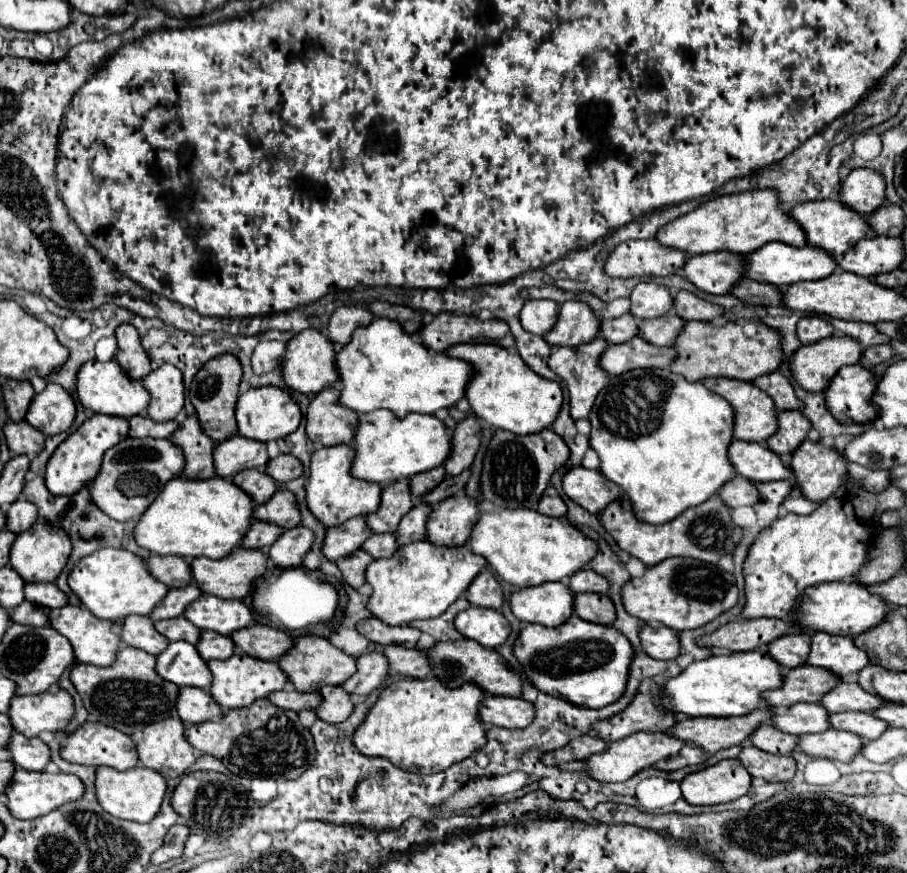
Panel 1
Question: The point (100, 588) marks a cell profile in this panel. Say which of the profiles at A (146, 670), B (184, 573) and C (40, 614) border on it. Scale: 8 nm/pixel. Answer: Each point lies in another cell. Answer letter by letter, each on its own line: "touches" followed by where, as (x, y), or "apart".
A: apart
B: touches (153, 575)
C: apart

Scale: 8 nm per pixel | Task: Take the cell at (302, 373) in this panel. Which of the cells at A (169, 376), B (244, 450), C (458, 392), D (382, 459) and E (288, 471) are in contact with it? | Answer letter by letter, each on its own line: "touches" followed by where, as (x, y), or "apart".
A: apart
B: apart
C: touches (336, 370)
D: apart
E: apart

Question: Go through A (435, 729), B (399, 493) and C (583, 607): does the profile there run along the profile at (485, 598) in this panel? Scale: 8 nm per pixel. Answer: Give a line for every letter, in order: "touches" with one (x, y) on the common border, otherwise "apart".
A: apart
B: apart
C: apart

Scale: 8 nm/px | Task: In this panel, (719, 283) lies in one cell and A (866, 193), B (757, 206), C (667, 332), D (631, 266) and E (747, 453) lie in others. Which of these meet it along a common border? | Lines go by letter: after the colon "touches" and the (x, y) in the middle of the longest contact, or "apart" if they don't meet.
A: apart
B: touches (719, 251)
C: apart
D: touches (684, 263)
E: apart

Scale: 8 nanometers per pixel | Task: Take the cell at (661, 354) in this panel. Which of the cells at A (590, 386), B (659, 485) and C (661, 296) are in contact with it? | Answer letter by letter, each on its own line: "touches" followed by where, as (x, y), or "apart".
A: touches (600, 359)
B: touches (639, 367)
C: apart

